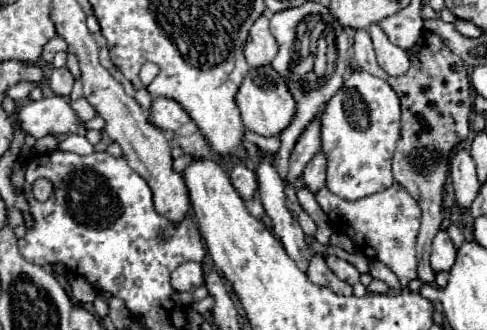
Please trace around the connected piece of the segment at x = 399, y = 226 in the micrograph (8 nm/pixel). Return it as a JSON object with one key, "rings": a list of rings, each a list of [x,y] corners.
{"rings":[[[392,184],[384,192],[366,196],[356,202],[342,200],[332,192],[328,192],[328,188],[322,188],[316,194],[316,200],[324,210],[324,214],[328,216],[332,230],[346,234],[356,244],[358,252],[362,252],[366,258],[380,260],[382,264],[386,264],[398,276],[402,288],[408,288],[408,282],[418,278],[416,274],[418,258],[414,246],[422,212],[418,202],[400,184]]]}

